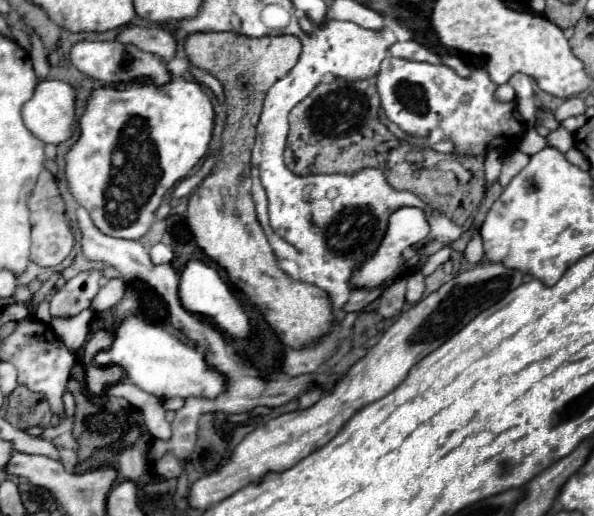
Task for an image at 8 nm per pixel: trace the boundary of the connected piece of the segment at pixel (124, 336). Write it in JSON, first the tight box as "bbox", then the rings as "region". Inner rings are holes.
{"bbox":[94,316,224,398],"region":[[[126,316],[114,330],[114,342],[110,348],[96,354],[94,362],[102,368],[106,366],[122,366],[126,372],[126,380],[140,390],[154,394],[156,398],[188,398],[188,396],[204,396],[216,398],[224,392],[224,376],[220,372],[208,368],[204,364],[204,354],[197,347],[184,344],[172,334],[168,334],[162,326],[154,326],[138,316]]]}

